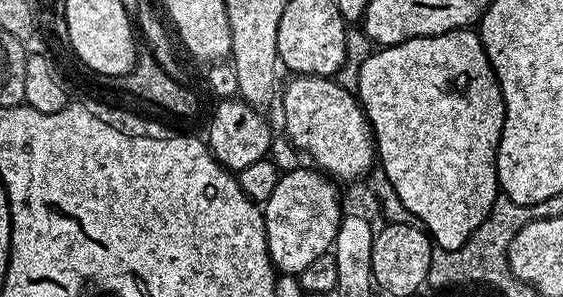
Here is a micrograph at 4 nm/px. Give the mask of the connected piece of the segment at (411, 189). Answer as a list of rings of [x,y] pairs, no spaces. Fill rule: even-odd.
[[[458,30],[439,34],[438,36],[420,36],[411,38],[402,44],[391,44],[378,47],[369,53],[367,62],[359,70],[359,82],[355,89],[355,95],[365,110],[365,116],[369,120],[369,127],[373,129],[375,137],[375,156],[379,161],[379,168],[383,171],[384,179],[399,194],[401,207],[406,213],[409,212],[414,221],[429,233],[437,248],[446,248],[448,252],[459,250],[471,238],[471,234],[487,218],[495,198],[499,195],[497,183],[497,147],[505,121],[505,103],[501,97],[501,87],[497,85],[497,75],[493,73],[491,62],[485,53],[485,47],[481,45],[480,35],[473,30]]]

